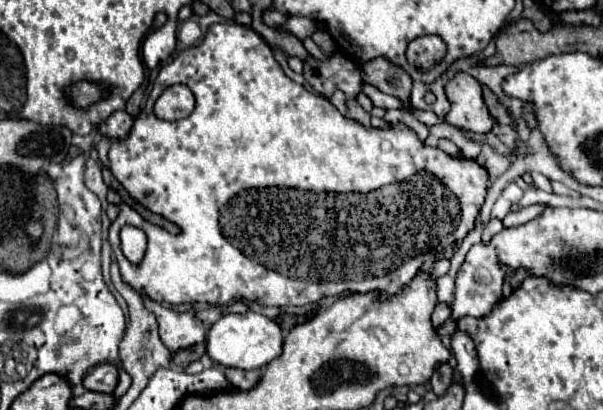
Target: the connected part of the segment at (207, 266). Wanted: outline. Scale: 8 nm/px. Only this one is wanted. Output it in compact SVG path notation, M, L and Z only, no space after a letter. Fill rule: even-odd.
M238 23L212 25L200 45L178 53L160 69L146 109L134 119L128 137L116 139L110 147L110 171L138 203L182 229L182 233L172 235L142 219L126 203L118 205L120 213L110 225L108 241L118 259L122 279L138 293L146 293L150 299L164 301L166 305L226 305L234 299L256 301L266 307L308 305L344 291L380 291L380 295L390 297L416 277L424 261L442 253L448 245L462 241L474 229L486 199L488 181L488 171L476 161L454 159L438 147L424 145L404 123L374 129L342 117L326 97L286 77L268 43L252 27L248 29ZM176 83L190 87L196 97L196 107L186 119L162 121L152 115L152 107L160 93ZM376 173L388 177L384 185L402 183L420 175L420 185L428 183L428 197L422 187L418 189L418 201L424 201L424 217L398 219L388 215L394 211L380 209L380 203L320 201L328 193L372 193L380 189L376 185ZM124 225L138 227L146 233L146 253L138 267L132 267L120 248L120 230Z

